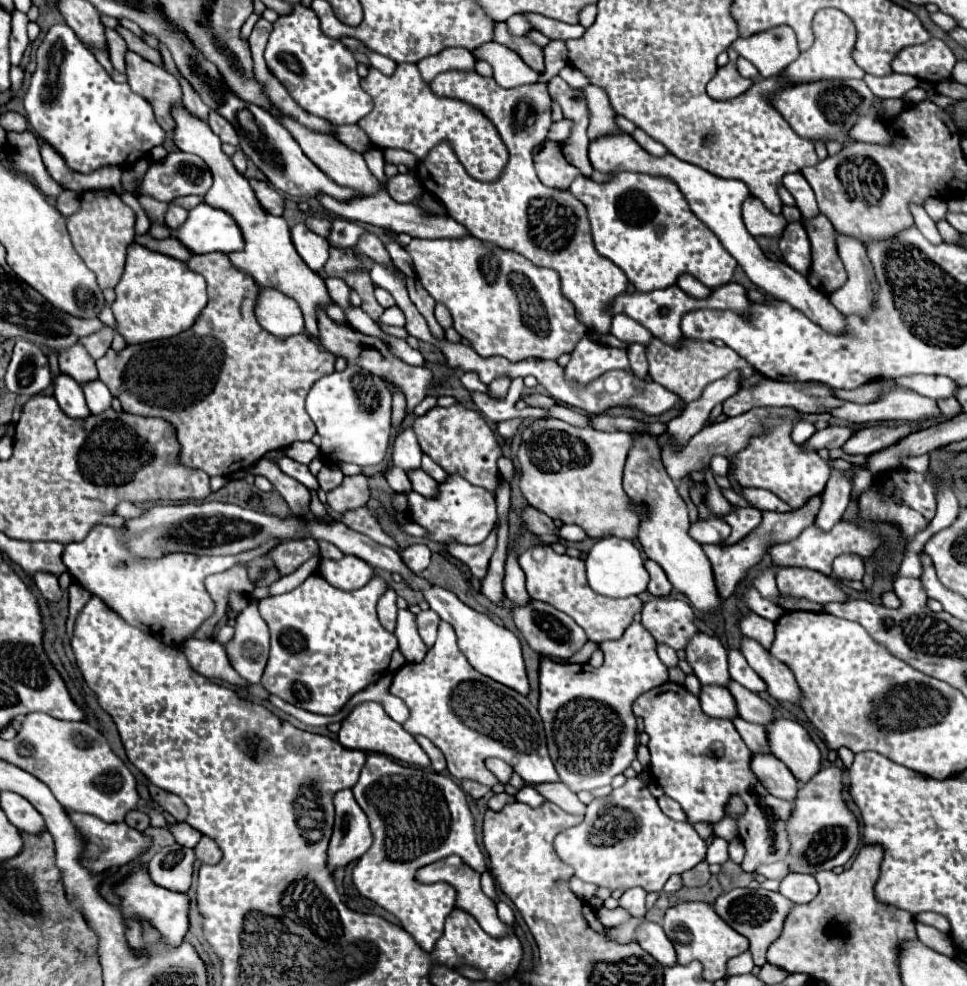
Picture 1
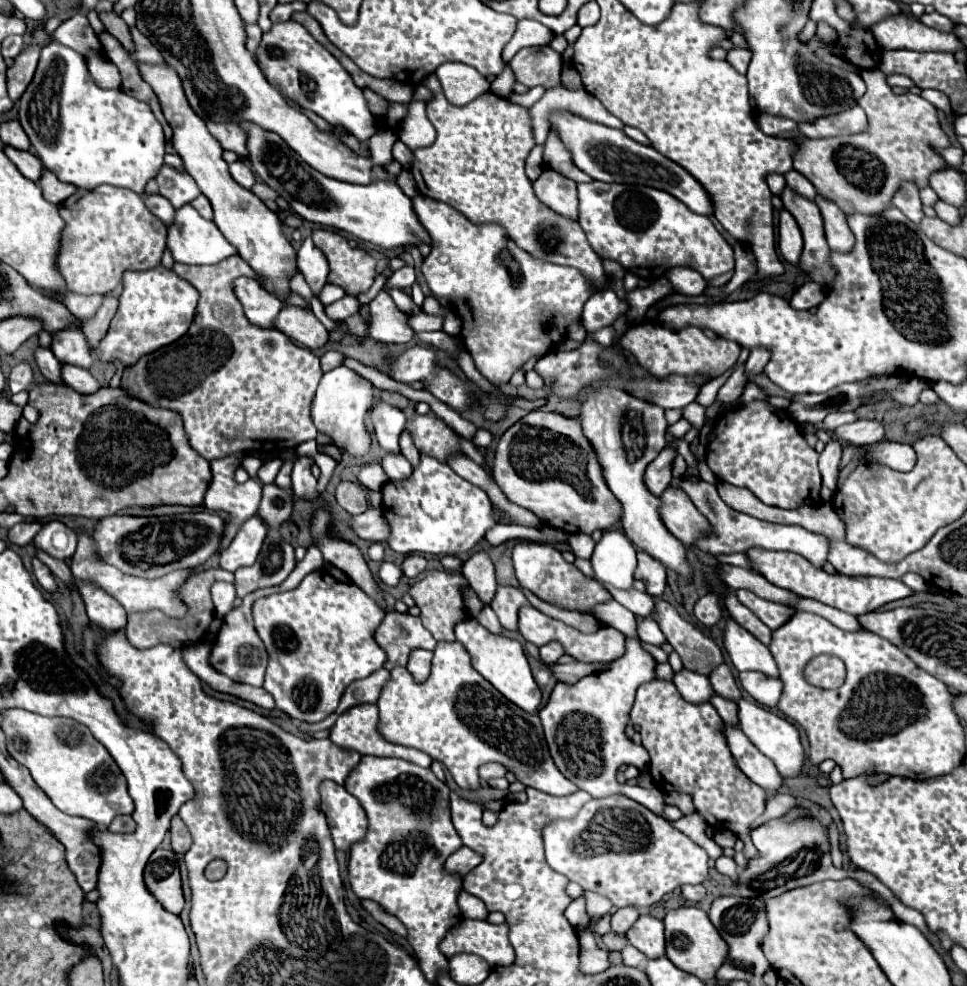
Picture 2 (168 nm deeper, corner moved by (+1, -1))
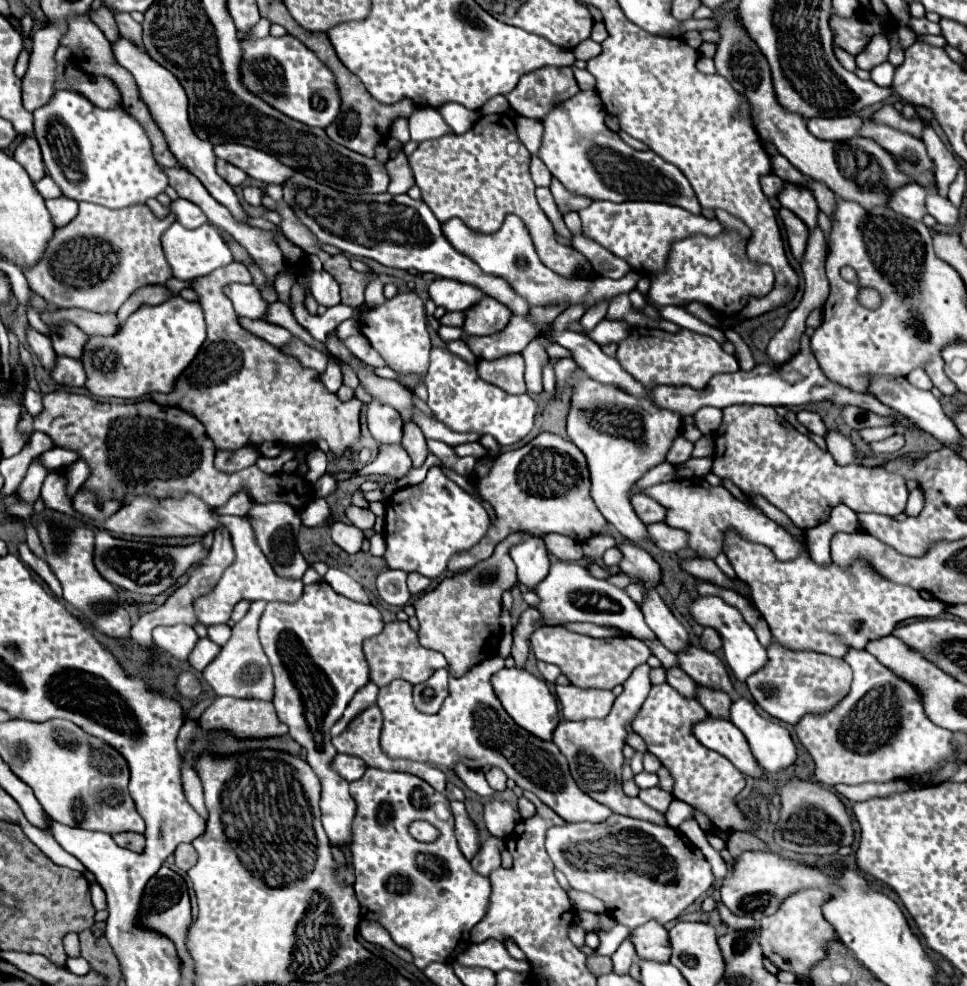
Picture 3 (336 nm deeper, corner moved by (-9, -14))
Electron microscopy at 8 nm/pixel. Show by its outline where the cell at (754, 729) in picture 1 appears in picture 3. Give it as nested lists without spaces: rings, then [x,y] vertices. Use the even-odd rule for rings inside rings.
[[[699,684],[699,692],[695,692],[695,698],[711,716],[727,718],[727,712],[729,712],[729,706],[731,706],[729,694]]]

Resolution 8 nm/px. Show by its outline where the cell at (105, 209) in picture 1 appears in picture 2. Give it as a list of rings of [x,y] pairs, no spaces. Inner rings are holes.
[[[101,185],[97,189],[77,189],[65,203],[61,203],[59,213],[67,223],[61,237],[59,271],[67,281],[67,289],[73,293],[95,295],[113,291],[119,285],[123,271],[147,271],[161,263],[161,253],[167,241],[167,227],[145,207],[143,199],[135,191],[113,185]]]

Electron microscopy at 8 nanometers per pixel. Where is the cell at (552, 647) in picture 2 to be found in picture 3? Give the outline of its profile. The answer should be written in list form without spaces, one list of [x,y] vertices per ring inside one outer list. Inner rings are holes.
[[[537,662],[537,668],[539,668],[539,672],[541,672],[541,676],[543,676],[543,680],[545,680],[545,682],[555,682],[555,680],[557,680],[557,676],[561,674],[561,670],[559,670],[557,666],[553,666],[553,664]]]

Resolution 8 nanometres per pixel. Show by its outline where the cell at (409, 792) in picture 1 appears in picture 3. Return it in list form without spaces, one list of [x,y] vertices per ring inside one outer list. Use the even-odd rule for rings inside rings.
[[[367,768],[361,780],[351,782],[351,796],[357,804],[357,814],[353,818],[353,838],[349,842],[349,850],[355,866],[353,888],[359,900],[361,918],[379,922],[391,934],[395,944],[401,944],[401,948],[413,954],[413,964],[421,970],[431,962],[451,962],[453,948],[457,958],[457,954],[471,944],[471,928],[487,914],[491,884],[489,878],[477,874],[469,860],[459,852],[447,796],[435,792],[425,780],[413,774],[385,772],[379,768]],[[441,802],[445,802],[445,820],[435,814],[435,806]],[[415,820],[431,822],[441,830],[441,836],[431,844],[417,842],[409,834],[409,824]]]

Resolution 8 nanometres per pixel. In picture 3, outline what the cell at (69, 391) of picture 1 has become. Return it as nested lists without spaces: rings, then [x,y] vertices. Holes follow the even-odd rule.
[[[27,326],[27,342],[29,342],[31,350],[37,354],[37,358],[41,360],[43,368],[45,368],[45,370],[51,370],[51,368],[55,366],[55,358],[57,358],[55,350],[53,350],[53,346],[51,346],[51,340],[49,340],[45,334],[37,332],[35,328]]]

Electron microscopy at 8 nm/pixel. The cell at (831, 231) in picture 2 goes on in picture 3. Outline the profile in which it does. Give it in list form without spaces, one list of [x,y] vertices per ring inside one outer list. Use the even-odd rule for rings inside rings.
[[[809,180],[809,190],[813,192],[817,204],[819,204],[819,210],[823,210],[827,216],[833,214],[835,210],[835,194],[823,184],[823,182],[815,182],[815,180]]]

